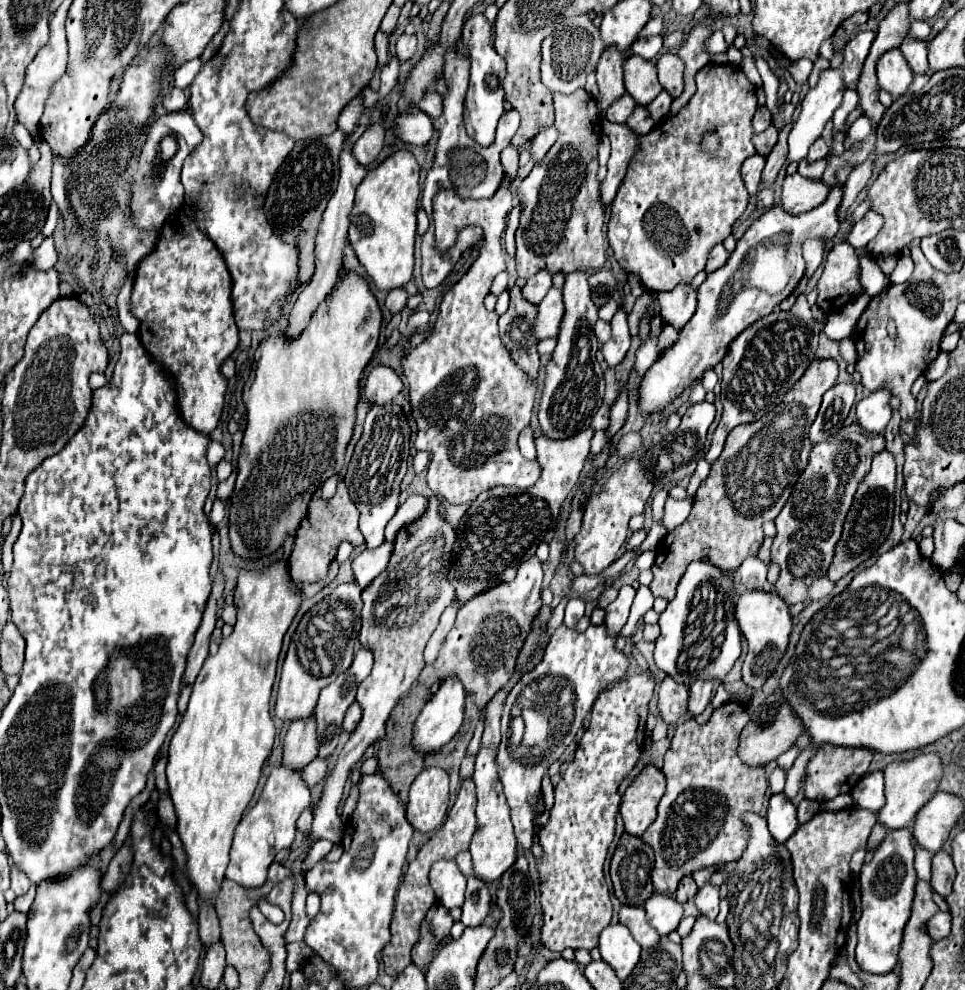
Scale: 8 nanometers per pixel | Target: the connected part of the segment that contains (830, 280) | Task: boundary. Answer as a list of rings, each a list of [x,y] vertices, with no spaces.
[[[847,241],[837,243],[829,249],[825,257],[823,275],[817,283],[817,291],[817,305],[825,313],[841,309],[861,291],[859,259],[855,255],[855,249]]]

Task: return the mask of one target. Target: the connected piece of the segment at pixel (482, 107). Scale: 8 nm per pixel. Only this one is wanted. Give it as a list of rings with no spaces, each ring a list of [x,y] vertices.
[[[471,15],[463,27],[463,43],[467,45],[467,53],[471,59],[471,83],[465,97],[465,129],[471,139],[479,145],[489,147],[495,139],[495,127],[499,117],[503,115],[503,77],[505,77],[505,61],[497,55],[491,45],[493,29],[483,15]]]

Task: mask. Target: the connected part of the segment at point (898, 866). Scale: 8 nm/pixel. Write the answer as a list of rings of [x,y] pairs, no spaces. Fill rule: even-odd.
[[[889,831],[873,859],[863,865],[859,873],[863,893],[863,915],[857,921],[857,949],[855,961],[867,973],[889,973],[899,957],[903,929],[911,917],[911,903],[915,895],[915,869],[913,869],[913,841],[911,831]]]

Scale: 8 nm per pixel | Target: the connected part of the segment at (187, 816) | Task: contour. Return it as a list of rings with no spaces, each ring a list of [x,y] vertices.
[[[285,559],[271,563],[263,571],[241,569],[237,587],[235,587],[235,605],[237,605],[237,623],[233,633],[225,637],[215,655],[209,655],[205,667],[193,683],[193,693],[189,699],[187,713],[183,715],[171,745],[169,745],[169,763],[167,763],[167,781],[171,799],[177,811],[177,833],[187,851],[187,873],[201,899],[215,901],[225,869],[229,863],[229,849],[233,843],[235,827],[239,825],[243,811],[253,799],[255,787],[261,777],[265,759],[269,757],[275,741],[275,723],[269,713],[269,699],[275,681],[277,661],[283,645],[283,637],[301,607],[303,597],[299,587],[295,587]]]

